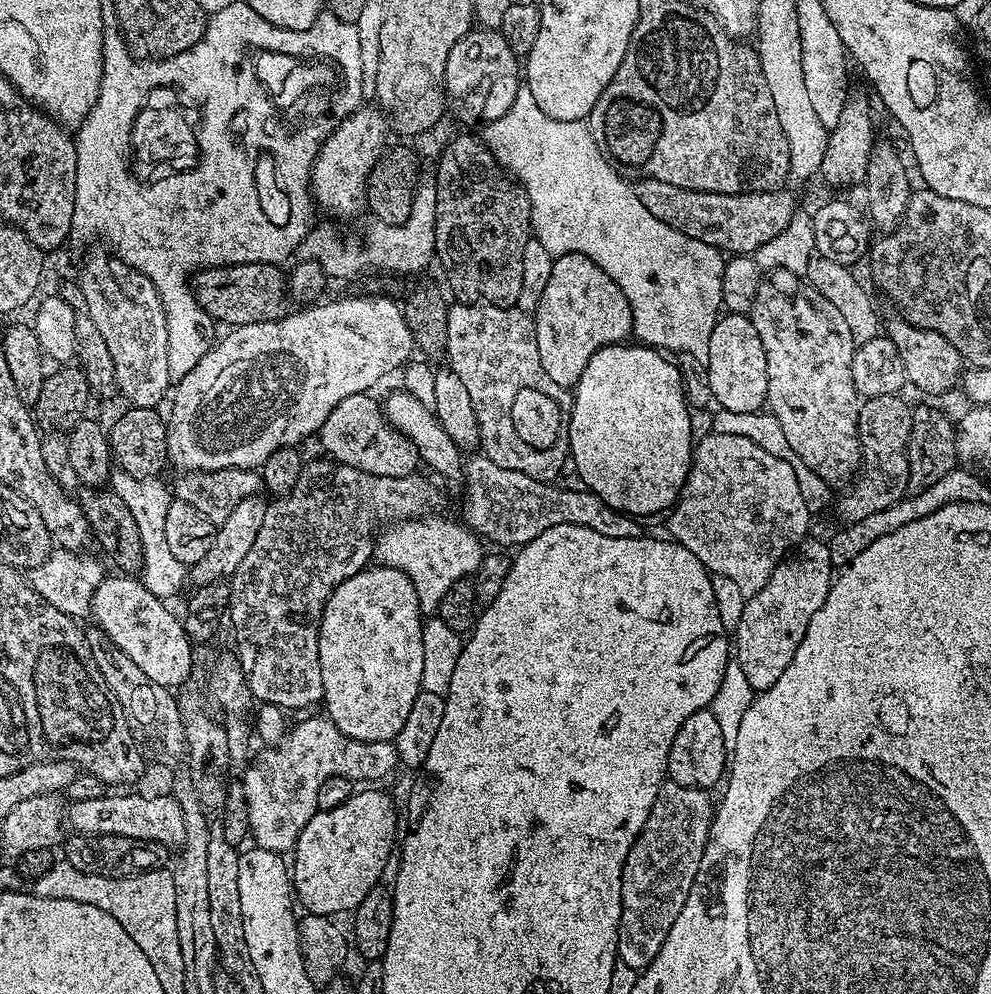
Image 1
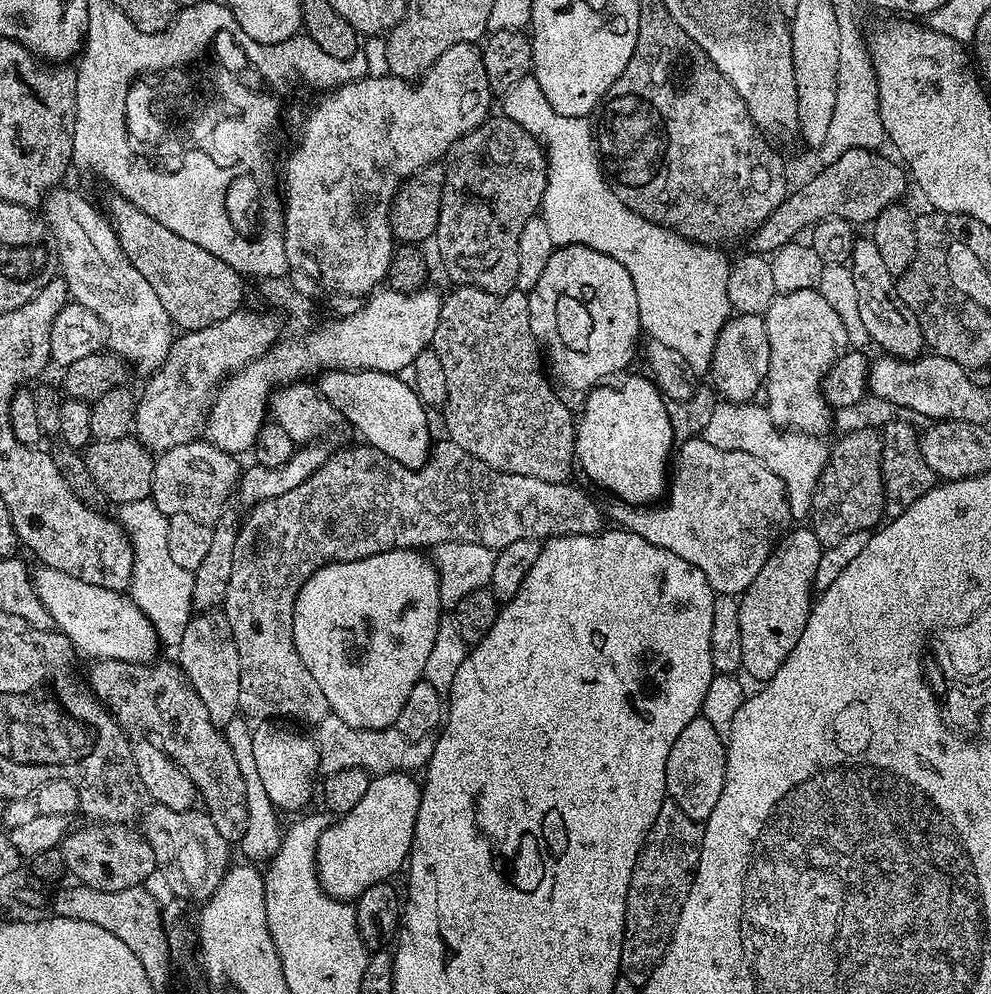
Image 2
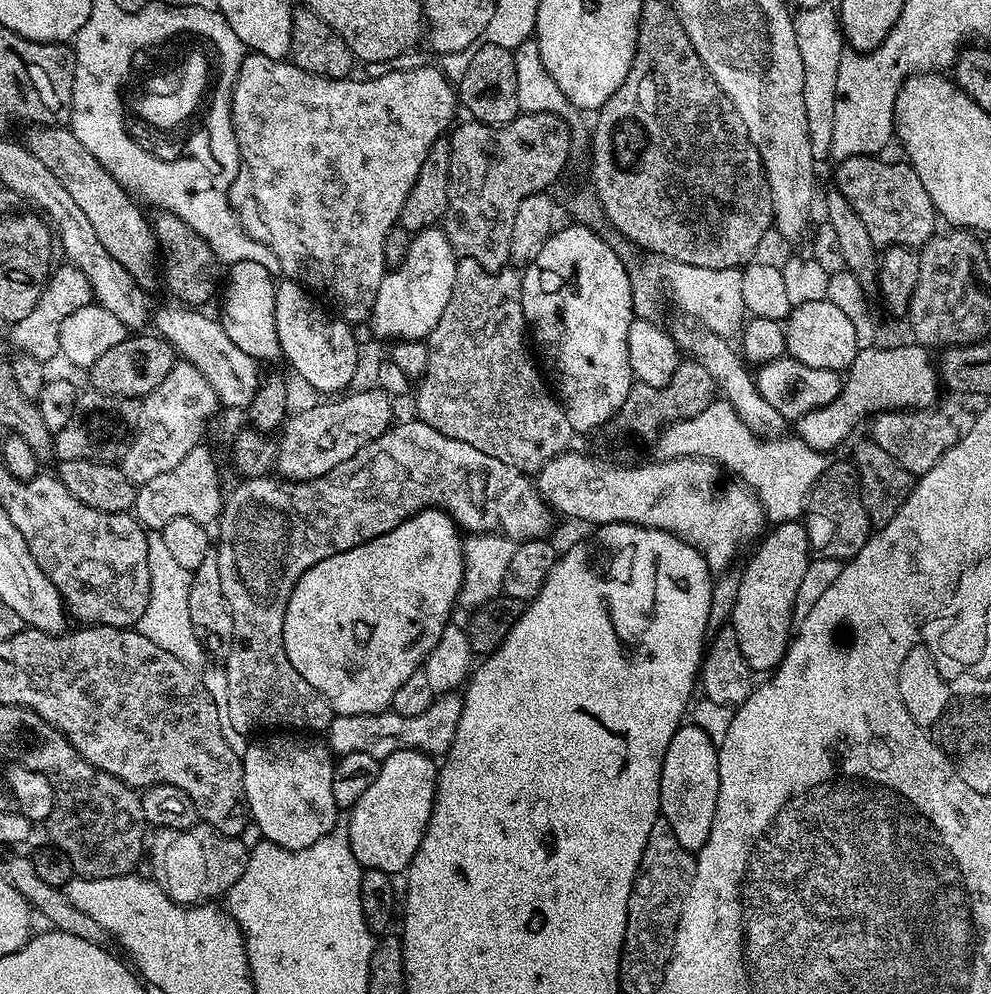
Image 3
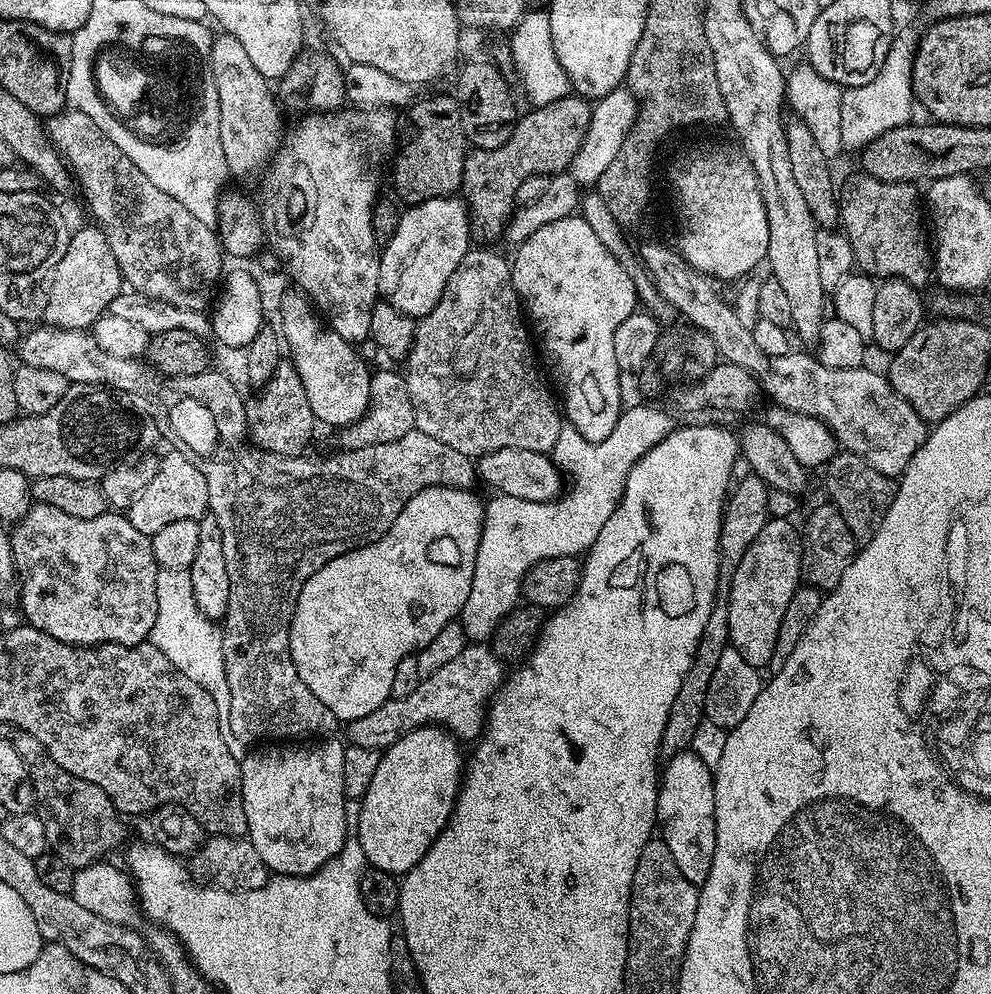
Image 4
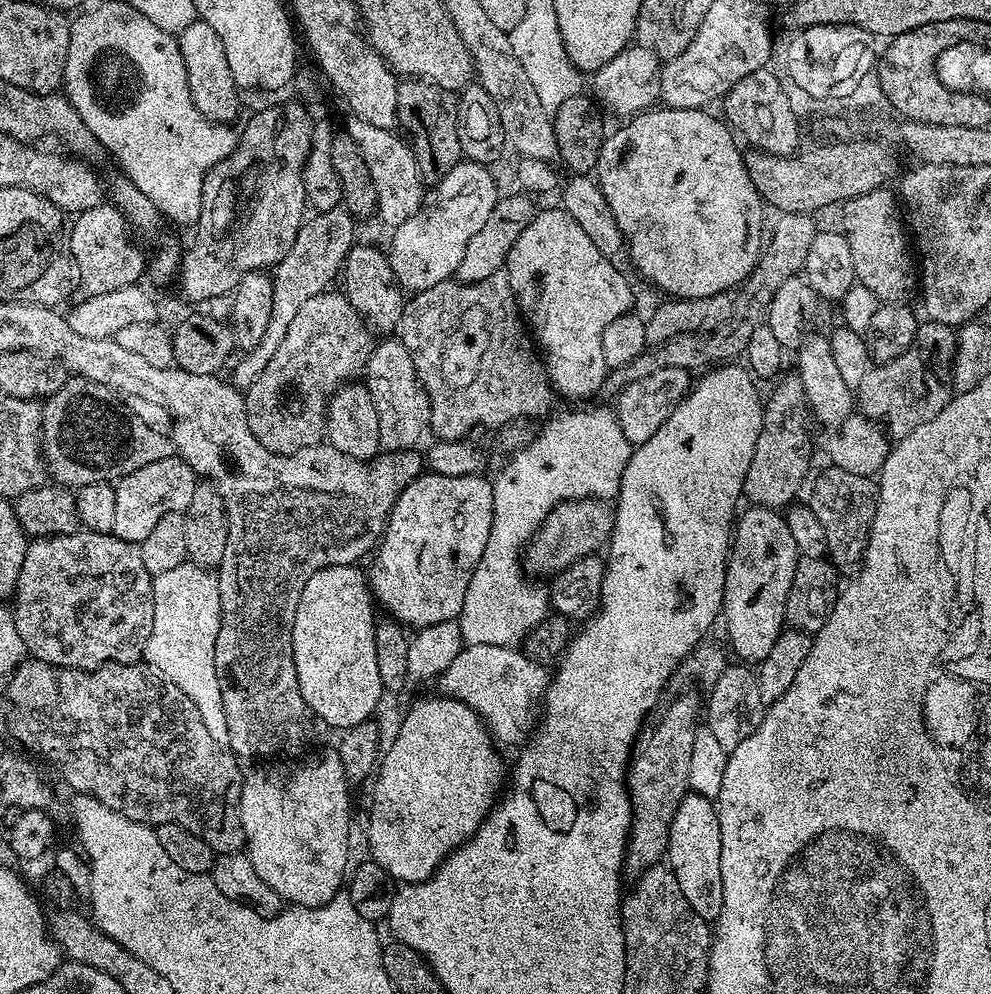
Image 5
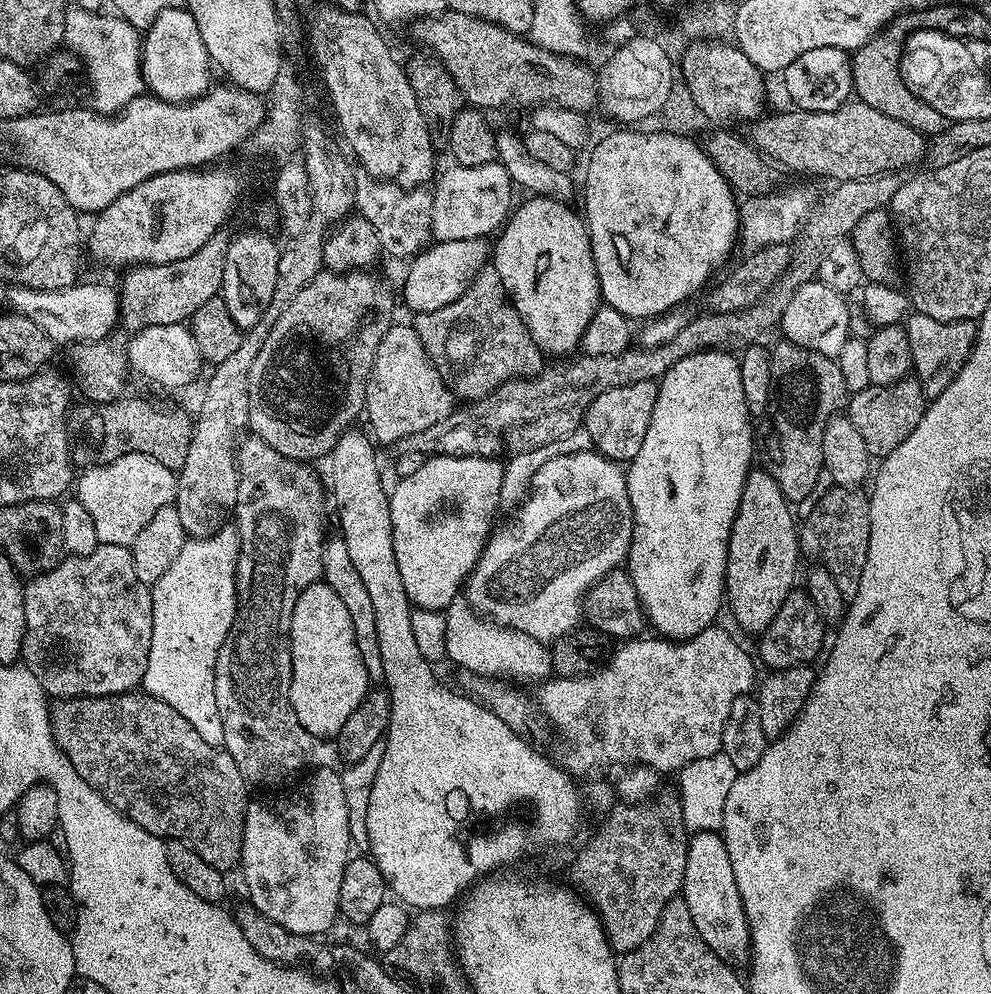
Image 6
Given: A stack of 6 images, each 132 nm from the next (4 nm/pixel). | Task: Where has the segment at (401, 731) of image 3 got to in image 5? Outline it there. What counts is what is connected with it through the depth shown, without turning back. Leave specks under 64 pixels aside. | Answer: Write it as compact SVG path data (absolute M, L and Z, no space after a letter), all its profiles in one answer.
M467 645L438 677L439 691L477 712L497 745L515 746L523 745L531 737L534 731L532 711L535 708L537 711L549 683L549 669L538 662L530 662L516 646Z

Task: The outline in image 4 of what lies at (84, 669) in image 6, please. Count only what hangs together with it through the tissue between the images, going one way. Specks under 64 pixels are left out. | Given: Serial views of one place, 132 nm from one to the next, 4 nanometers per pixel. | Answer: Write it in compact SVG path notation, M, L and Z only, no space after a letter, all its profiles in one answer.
M33 503L10 535L19 583L18 608L33 628L79 648L92 648L95 644L134 646L151 637L154 618L158 618L158 565L152 537L130 526L127 515L105 510L98 518L74 518L74 514L66 514L56 506Z

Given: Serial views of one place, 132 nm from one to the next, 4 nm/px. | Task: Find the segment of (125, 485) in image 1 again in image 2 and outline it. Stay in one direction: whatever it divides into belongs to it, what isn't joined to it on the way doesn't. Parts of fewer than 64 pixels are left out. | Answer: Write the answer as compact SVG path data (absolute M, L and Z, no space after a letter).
M151 498L121 504L118 512L119 522L124 527L134 554L130 597L153 624L159 643L164 646L179 646L182 642L182 630L194 615L194 582L192 573L182 570L182 566L178 566L174 558L170 558L170 546L166 539L168 516L158 510Z

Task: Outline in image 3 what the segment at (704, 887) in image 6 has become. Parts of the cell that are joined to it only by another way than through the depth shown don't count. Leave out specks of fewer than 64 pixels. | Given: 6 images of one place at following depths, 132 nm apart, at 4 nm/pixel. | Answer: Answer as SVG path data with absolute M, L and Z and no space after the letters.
M691 722L681 723L680 729L670 738L670 746L666 746L666 758L662 762L662 778L660 779L660 816L674 830L674 838L682 842L687 852L697 853L706 846L706 838L710 838L710 826L714 826L714 810L718 802L718 745L707 737L702 730Z

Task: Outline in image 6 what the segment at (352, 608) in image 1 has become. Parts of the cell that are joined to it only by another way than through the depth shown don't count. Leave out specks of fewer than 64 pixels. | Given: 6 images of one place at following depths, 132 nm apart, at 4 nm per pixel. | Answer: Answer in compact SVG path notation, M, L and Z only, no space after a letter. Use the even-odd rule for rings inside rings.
M429 456L418 470L409 476L401 476L395 482L396 489L391 489L388 497L390 518L392 519L392 533L394 534L394 550L398 558L398 574L402 574L402 586L406 590L408 600L416 608L425 608L431 612L444 612L453 607L456 595L461 595L468 575L474 570L478 558L484 552L484 545L488 543L489 536L494 531L492 523L496 520L496 511L502 508L500 495L502 494L502 478L504 477L504 464L499 459L490 456ZM323 582L310 585L298 598L292 615L290 626L290 642L292 643L292 681L290 682L290 702L294 706L294 714L298 714L298 722L317 738L335 738L342 730L346 718L358 710L358 702L362 702L364 695L370 691L370 681L366 674L366 666L362 662L362 654L358 654L358 642L354 638L354 622L350 622L350 614L330 590L330 586Z

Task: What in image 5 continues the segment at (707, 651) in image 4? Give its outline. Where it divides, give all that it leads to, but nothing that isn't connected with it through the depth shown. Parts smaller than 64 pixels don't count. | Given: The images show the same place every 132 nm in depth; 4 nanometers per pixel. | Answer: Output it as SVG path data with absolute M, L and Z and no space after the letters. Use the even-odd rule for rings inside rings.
M791 374L781 375L775 381L776 389L772 393L767 393L763 401L764 420L760 424L760 433L758 442L754 446L754 458L750 458L750 470L746 470L744 479L743 499L749 505L758 508L774 508L784 510L797 499L800 487L809 479L808 467L812 464L812 436L808 433L808 424L804 421L804 412L806 416L806 401L804 398L804 387L800 381L799 375ZM684 692L673 698L648 742L635 753L626 773L628 797L632 803L632 831L628 837L626 868L639 874L651 864L661 863L668 850L670 822L682 798L689 795L690 757L694 734L702 724L702 696Z

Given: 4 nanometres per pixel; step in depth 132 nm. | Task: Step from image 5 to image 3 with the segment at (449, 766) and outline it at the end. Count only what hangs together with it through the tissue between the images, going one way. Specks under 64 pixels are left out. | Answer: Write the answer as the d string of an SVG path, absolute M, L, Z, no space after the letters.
M403 748L380 761L378 778L374 778L366 794L362 794L362 798L358 798L356 805L347 813L350 846L361 869L377 868L389 874L403 873L407 869L422 842L422 834L426 834L432 804L436 800L437 775L437 761L427 752L419 752L417 748Z

